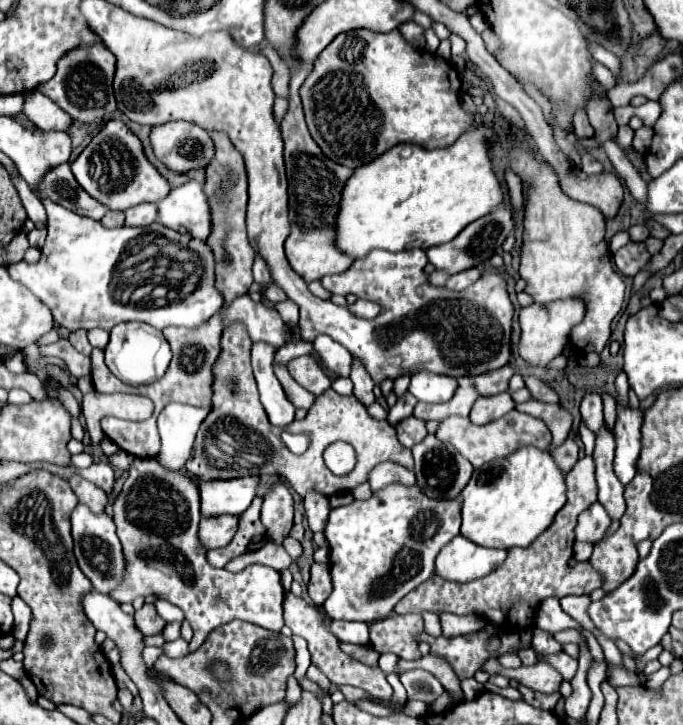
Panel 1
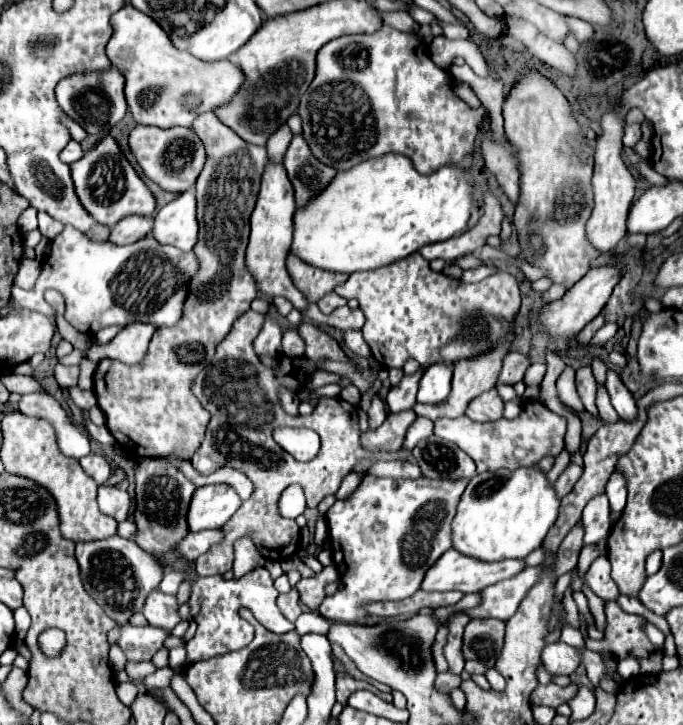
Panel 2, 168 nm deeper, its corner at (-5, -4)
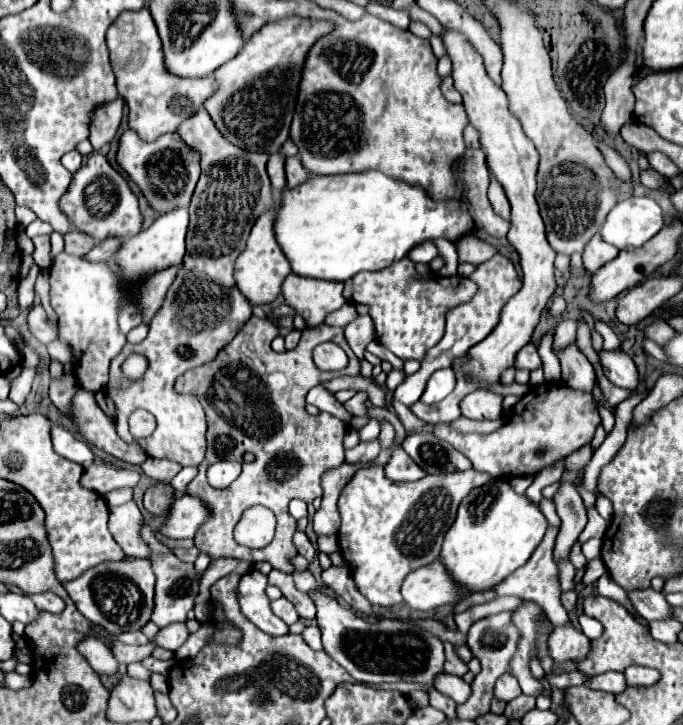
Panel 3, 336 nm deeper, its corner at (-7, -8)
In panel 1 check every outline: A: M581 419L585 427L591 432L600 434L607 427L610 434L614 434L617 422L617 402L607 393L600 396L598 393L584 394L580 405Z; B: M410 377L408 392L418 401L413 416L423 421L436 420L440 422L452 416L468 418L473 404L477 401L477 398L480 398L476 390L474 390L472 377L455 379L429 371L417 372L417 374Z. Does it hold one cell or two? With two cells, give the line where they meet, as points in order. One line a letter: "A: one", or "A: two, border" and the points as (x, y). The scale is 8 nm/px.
A: two, border (602, 396), (603, 411), (605, 426)
B: two, border (457, 379), (456, 391), (446, 401), (434, 403), (418, 402)

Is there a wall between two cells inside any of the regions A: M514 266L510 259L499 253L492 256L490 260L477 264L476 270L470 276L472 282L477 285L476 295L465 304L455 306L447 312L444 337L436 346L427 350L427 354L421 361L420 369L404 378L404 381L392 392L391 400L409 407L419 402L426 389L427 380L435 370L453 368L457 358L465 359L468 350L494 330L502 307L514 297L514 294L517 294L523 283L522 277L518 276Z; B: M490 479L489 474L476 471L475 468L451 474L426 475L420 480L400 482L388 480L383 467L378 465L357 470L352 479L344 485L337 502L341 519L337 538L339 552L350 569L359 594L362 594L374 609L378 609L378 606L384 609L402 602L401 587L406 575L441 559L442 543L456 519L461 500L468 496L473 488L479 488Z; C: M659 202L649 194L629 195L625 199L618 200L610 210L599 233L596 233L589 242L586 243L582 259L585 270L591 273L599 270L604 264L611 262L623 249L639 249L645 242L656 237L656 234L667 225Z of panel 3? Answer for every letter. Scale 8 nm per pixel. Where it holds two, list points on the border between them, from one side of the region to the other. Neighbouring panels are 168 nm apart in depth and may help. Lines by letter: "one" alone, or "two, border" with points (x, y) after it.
A: one
B: one
C: two, border (599, 233), (606, 242), (612, 243), (620, 249)

